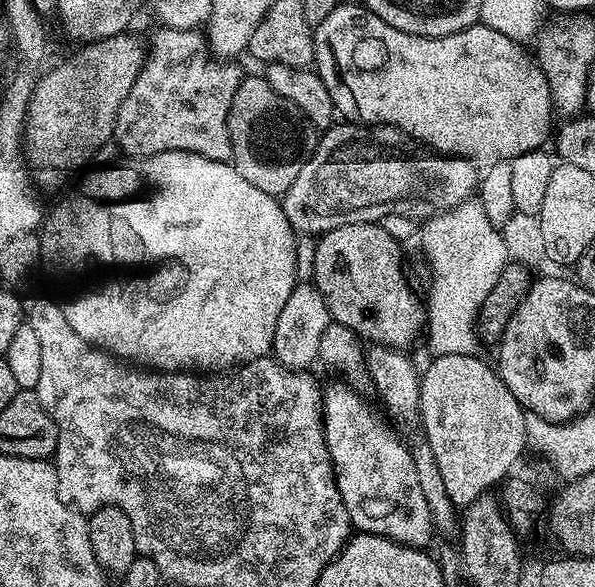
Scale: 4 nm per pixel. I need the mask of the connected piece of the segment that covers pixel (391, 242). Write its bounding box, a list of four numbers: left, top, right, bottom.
[313,224,425,350]

